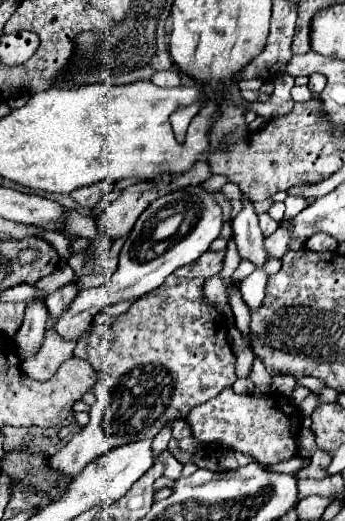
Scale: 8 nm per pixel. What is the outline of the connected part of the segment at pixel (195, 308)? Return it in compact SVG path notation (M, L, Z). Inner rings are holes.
M169 276L163 286L159 286L157 290L153 290L153 292L149 292L147 296L139 298L137 302L133 302L131 308L129 308L125 314L121 314L121 316L115 318L115 326L111 326L111 328L101 336L101 344L99 344L99 352L101 352L101 356L103 356L103 372L101 372L101 376L99 376L99 380L97 380L97 384L95 384L97 402L95 402L95 404L91 406L91 410L89 410L91 420L89 420L89 424L87 424L81 432L77 432L77 434L71 438L71 442L69 442L65 448L61 448L57 454L51 456L51 460L49 460L49 468L51 468L51 470L73 478L73 476L77 476L89 462L97 460L99 456L107 454L109 450L119 448L119 446L125 446L125 444L131 444L131 442L137 442L137 440L155 438L155 436L159 434L159 430L161 430L165 424L169 424L171 420L177 420L177 418L185 418L193 406L199 406L199 404L203 404L203 402L207 402L207 400L211 400L211 398L215 398L223 388L233 386L233 382L237 380L237 376L235 376L235 354L231 352L231 346L227 344L227 322L225 322L225 318L223 318L213 306L209 306L209 304L205 302L203 284L205 284L203 278L175 278L175 276Z

